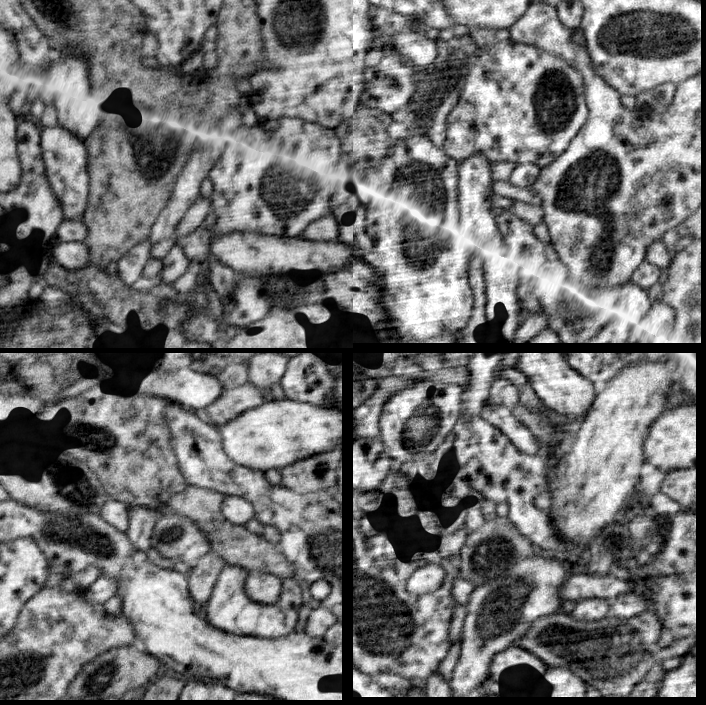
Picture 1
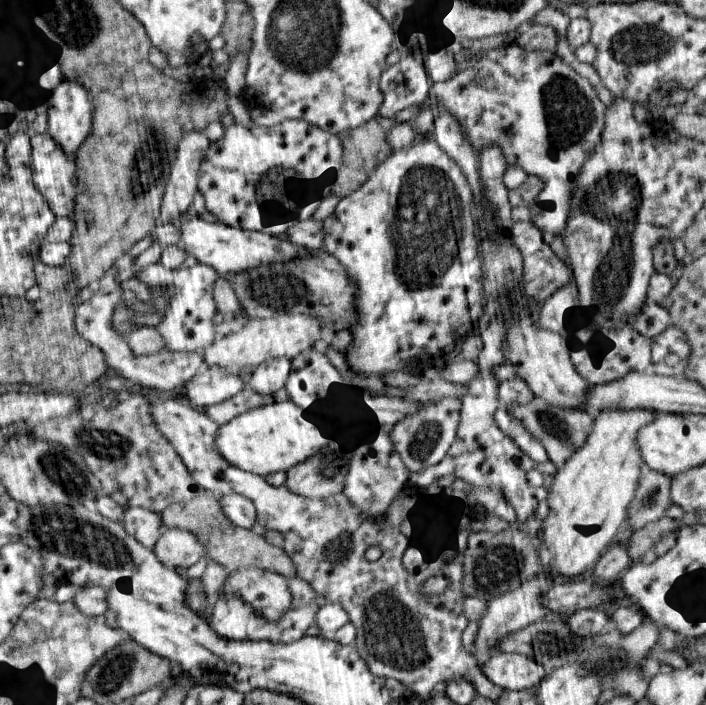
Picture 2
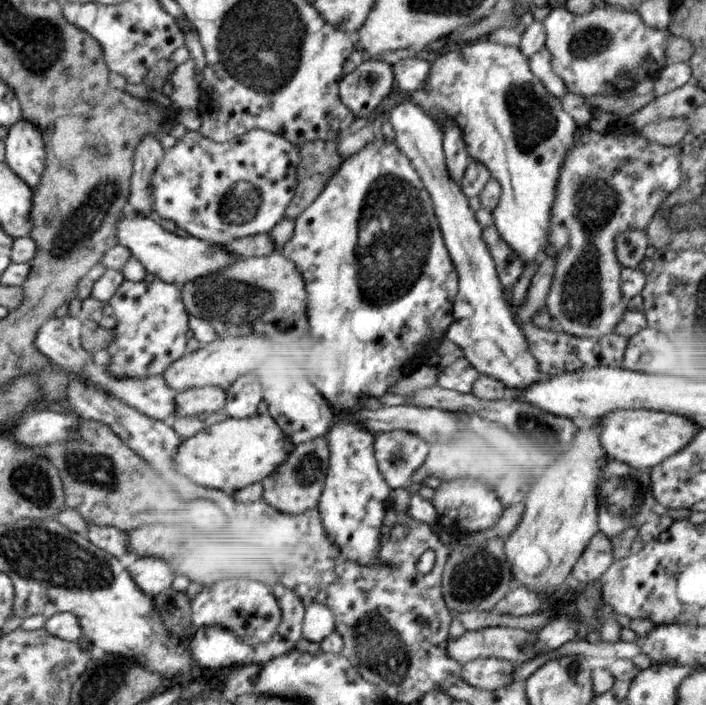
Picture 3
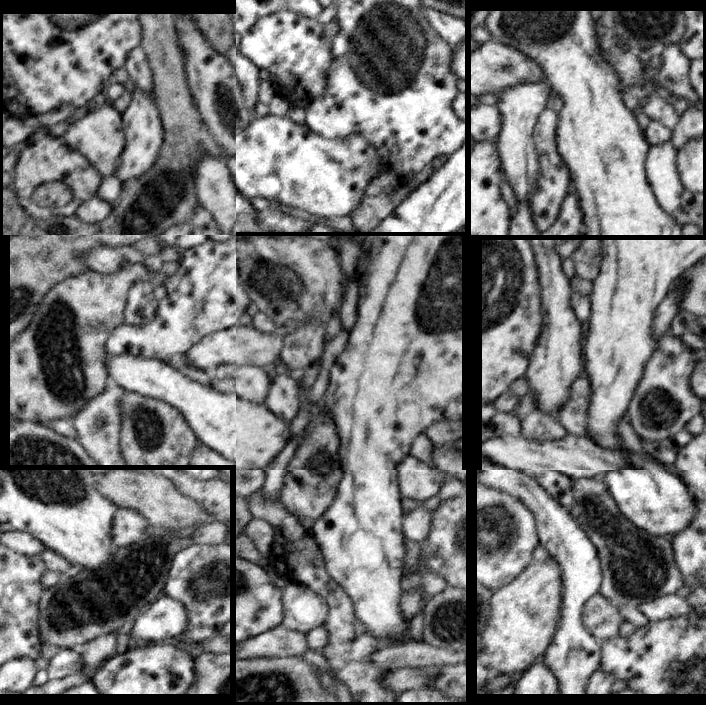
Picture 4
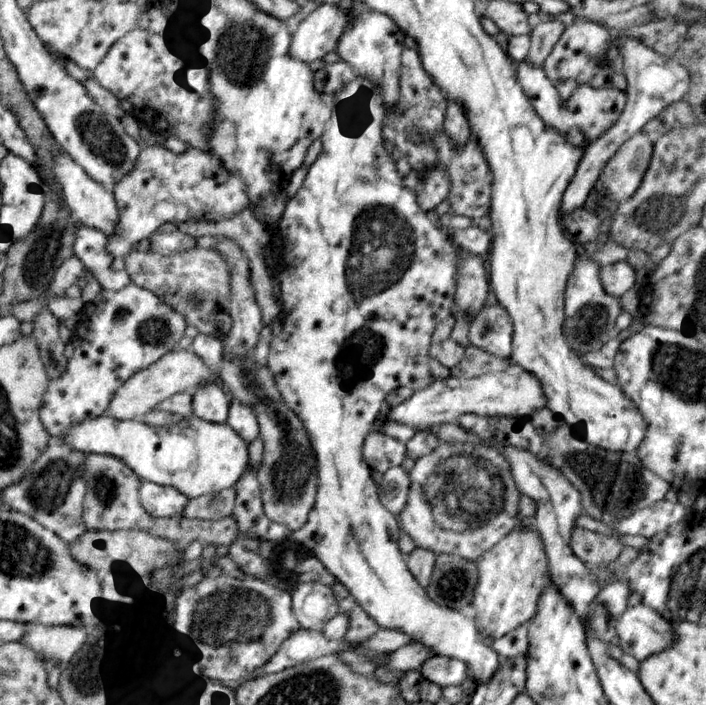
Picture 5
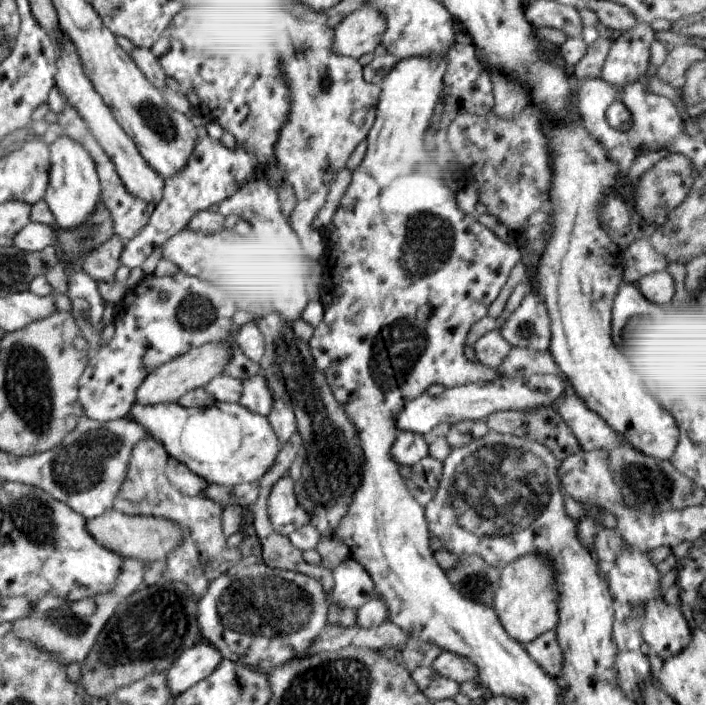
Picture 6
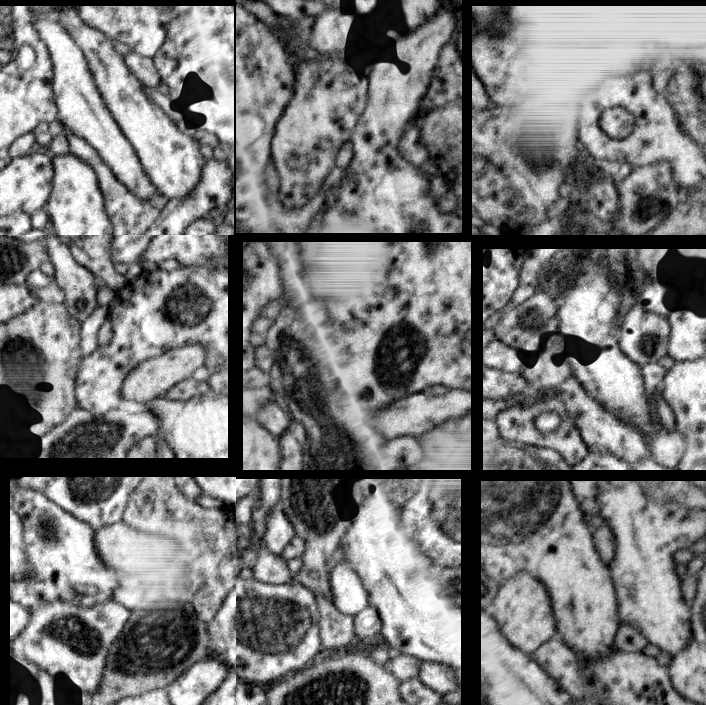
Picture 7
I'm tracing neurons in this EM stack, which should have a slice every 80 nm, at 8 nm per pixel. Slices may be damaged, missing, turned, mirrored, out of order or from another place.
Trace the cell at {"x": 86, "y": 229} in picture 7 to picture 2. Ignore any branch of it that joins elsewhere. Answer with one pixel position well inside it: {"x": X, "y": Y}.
{"x": 70, "y": 114}

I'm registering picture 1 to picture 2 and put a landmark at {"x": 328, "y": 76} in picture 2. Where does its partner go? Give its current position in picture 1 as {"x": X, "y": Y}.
{"x": 322, "y": 69}

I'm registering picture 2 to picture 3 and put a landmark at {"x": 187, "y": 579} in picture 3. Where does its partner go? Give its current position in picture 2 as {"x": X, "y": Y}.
{"x": 207, "y": 563}

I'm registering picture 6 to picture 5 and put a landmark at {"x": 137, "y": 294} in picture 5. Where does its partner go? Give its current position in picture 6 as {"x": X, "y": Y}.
{"x": 182, "y": 277}

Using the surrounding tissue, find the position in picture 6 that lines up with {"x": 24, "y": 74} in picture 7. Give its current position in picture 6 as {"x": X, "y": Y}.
{"x": 23, "y": 63}

